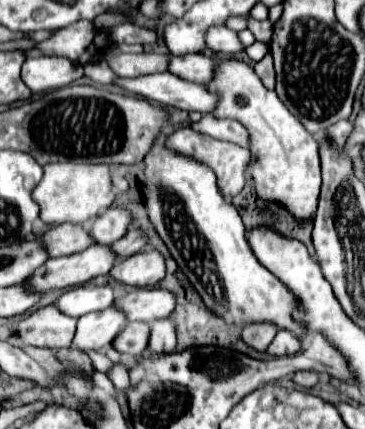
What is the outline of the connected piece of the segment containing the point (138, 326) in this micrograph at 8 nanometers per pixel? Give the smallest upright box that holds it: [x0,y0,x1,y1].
[112,323,148,355]

